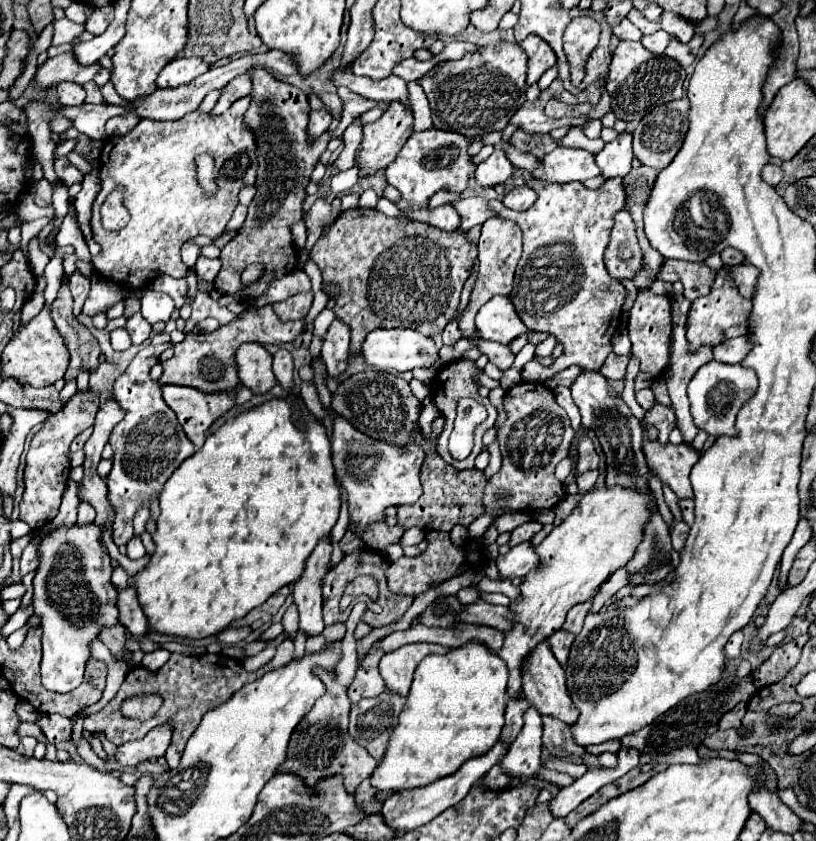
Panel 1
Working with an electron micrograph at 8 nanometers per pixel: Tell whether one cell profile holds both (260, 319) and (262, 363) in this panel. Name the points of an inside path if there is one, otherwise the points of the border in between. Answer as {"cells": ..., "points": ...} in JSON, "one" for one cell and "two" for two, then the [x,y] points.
{"cells":"two","points":[[242,386],[242,382],[238,377],[238,366],[235,360],[237,350],[244,343],[256,342],[258,345],[264,346]]}

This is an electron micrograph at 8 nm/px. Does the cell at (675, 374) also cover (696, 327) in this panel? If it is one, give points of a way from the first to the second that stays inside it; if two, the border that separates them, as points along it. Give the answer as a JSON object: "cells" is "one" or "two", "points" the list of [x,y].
{"cells":"two","points":[[691,302],[690,311],[688,311],[688,321],[686,322],[686,339],[690,343],[690,352],[696,352],[703,346],[713,348]]}

